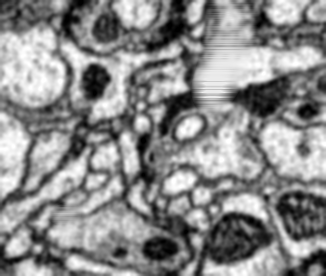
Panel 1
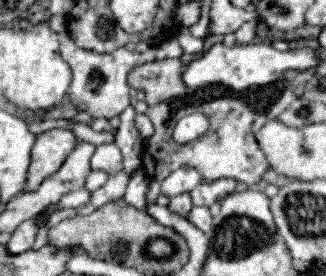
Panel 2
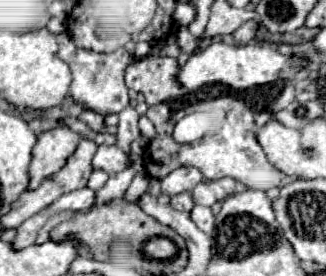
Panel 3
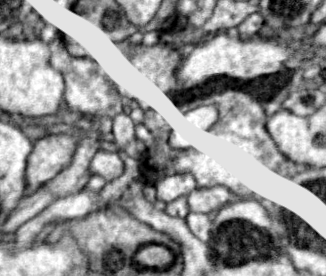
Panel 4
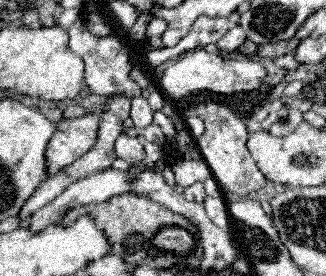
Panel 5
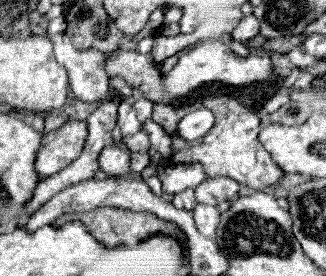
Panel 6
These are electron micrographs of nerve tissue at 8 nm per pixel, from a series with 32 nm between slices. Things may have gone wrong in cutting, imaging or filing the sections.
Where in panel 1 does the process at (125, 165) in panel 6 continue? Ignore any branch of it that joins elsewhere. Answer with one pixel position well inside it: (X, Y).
(107, 158)

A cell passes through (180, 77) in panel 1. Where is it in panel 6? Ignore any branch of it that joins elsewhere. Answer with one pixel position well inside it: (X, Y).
(138, 72)

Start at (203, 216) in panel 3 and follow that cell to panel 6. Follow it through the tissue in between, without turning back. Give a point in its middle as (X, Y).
(207, 218)

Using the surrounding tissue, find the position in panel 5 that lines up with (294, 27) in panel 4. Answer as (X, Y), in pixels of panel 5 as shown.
(278, 40)

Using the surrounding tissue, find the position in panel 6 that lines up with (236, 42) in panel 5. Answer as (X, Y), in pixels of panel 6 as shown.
(250, 33)

